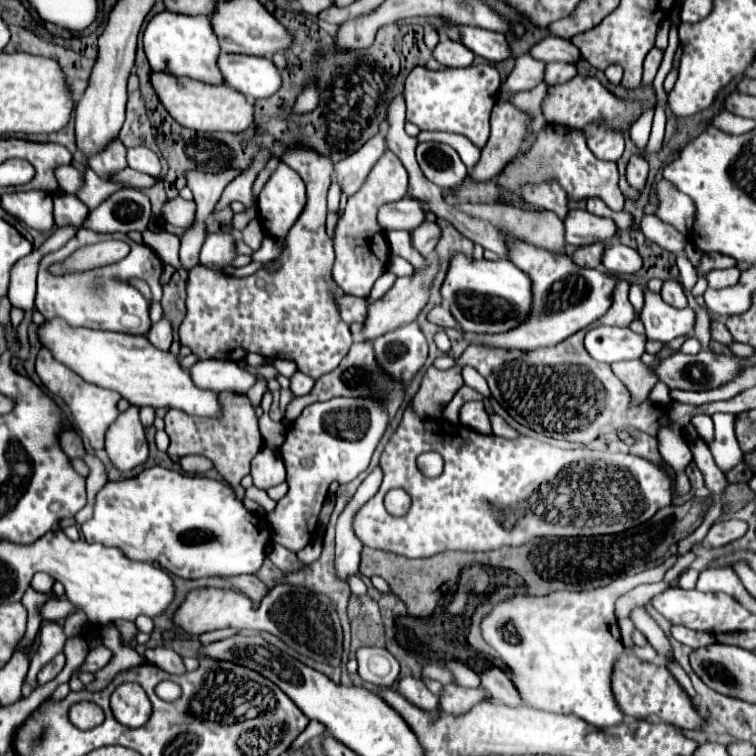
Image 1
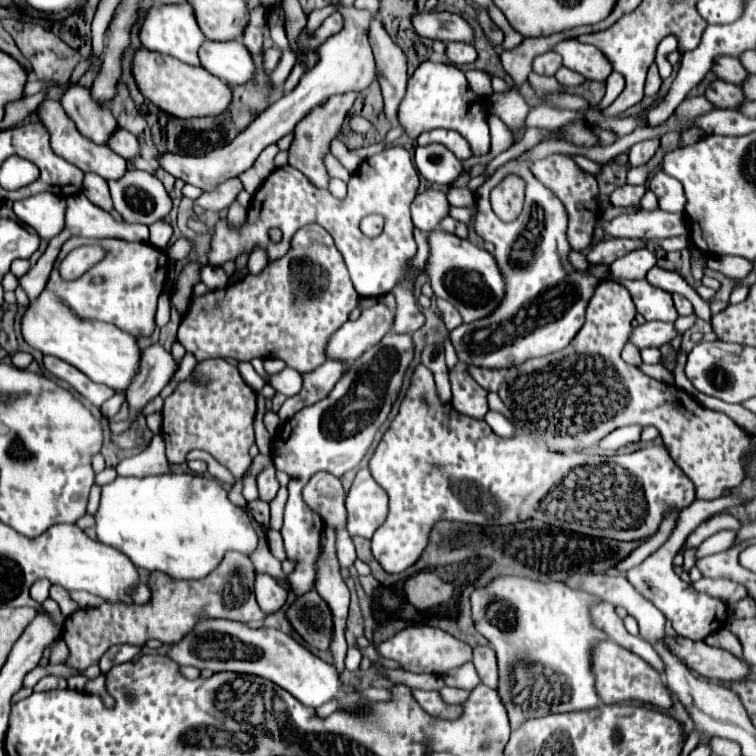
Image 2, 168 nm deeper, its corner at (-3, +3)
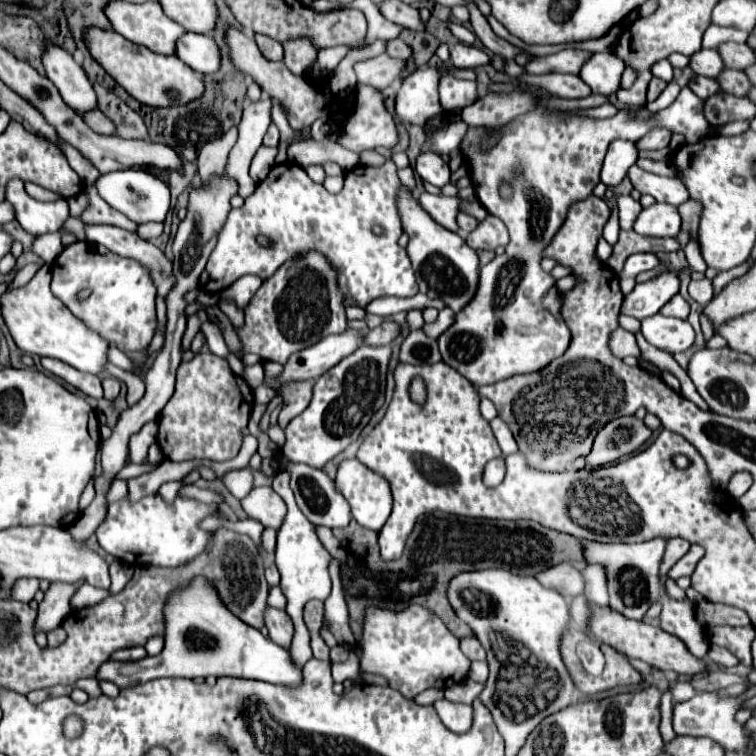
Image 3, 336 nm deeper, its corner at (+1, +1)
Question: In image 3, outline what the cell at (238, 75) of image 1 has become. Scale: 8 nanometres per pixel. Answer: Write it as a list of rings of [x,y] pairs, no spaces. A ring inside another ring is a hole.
[[[185,33],[185,37],[177,41],[177,57],[201,75],[221,69],[221,49],[209,35]]]

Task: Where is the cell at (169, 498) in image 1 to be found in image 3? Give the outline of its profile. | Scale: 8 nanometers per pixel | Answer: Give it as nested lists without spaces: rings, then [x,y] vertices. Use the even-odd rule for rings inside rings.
[[[159,493],[131,501],[129,495],[109,505],[107,517],[97,529],[99,545],[113,557],[137,567],[137,565],[155,565],[155,567],[181,567],[205,553],[213,531],[199,527],[199,521],[211,517],[219,511],[217,503],[203,503],[193,497],[175,497],[173,503],[167,503]]]

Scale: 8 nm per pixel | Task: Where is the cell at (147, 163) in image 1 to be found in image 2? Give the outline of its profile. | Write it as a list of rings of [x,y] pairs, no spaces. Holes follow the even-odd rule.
[[[117,127],[113,139],[107,145],[109,145],[109,149],[113,149],[123,159],[131,159],[131,157],[135,157],[139,153],[137,139],[129,131],[125,131],[123,127]]]

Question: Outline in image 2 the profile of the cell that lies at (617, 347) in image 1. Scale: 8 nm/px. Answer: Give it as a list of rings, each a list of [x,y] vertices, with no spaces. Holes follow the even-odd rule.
[[[649,321],[633,329],[629,341],[635,343],[639,349],[645,347],[661,347],[677,337],[677,329],[673,323],[661,323],[661,321]]]

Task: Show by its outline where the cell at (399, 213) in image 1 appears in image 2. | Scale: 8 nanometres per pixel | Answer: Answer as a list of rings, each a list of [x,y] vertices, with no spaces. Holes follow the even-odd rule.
[[[429,189],[425,193],[419,193],[411,205],[411,217],[413,225],[419,227],[421,231],[429,233],[437,229],[437,223],[449,215],[449,201],[445,191],[439,189]]]

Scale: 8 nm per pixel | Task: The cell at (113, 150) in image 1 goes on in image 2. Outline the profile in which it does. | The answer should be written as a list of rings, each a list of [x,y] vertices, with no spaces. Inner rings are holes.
[[[69,83],[61,97],[61,105],[85,137],[89,137],[93,143],[107,145],[107,139],[115,131],[117,121],[107,107],[101,107],[101,103],[91,97],[89,87]]]

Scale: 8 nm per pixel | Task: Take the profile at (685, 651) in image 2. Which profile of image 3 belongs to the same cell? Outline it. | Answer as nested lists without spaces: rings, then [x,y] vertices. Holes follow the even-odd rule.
[[[593,605],[593,617],[591,617],[589,625],[591,625],[591,633],[595,639],[615,647],[619,653],[627,655],[629,659],[641,659],[641,661],[653,665],[655,669],[661,669],[667,673],[675,671],[677,675],[699,675],[699,673],[707,671],[705,659],[691,655],[691,651],[685,647],[685,643],[679,637],[673,637],[671,633],[663,631],[661,627],[653,627],[643,621],[629,621],[629,619],[621,617],[617,611],[603,609],[597,605]]]

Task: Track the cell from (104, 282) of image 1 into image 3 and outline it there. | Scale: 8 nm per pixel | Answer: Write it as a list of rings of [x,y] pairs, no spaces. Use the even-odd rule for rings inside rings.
[[[77,241],[73,245],[67,245],[59,257],[53,261],[51,265],[51,275],[53,275],[53,281],[51,281],[51,291],[57,299],[61,299],[65,303],[65,307],[75,313],[75,317],[83,319],[93,331],[101,333],[111,345],[115,345],[117,349],[129,353],[129,351],[143,351],[151,339],[153,339],[153,333],[155,333],[155,297],[157,297],[157,289],[155,289],[155,283],[151,279],[151,271],[141,265],[139,261],[135,259],[129,259],[129,257],[121,257],[121,255],[115,255],[111,251],[103,251],[99,253],[99,249],[87,241]],[[81,289],[91,289],[91,295],[87,301],[79,303],[75,299],[77,291]]]

